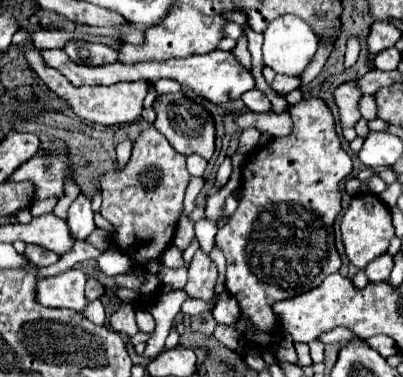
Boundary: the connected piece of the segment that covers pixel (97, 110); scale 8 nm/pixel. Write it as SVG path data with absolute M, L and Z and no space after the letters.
M29 48L25 52L25 58L31 64L31 68L39 74L39 78L49 86L49 90L53 90L55 94L59 94L61 98L65 98L69 102L71 110L77 116L81 116L81 118L85 118L89 122L107 124L107 126L113 126L113 124L131 124L137 118L141 118L143 100L145 100L147 88L149 88L147 80L145 82L143 80L139 80L139 82L117 82L117 84L111 84L111 86L81 86L81 88L75 88L55 68L45 66L43 60L41 60L41 56L39 56L39 52L35 48Z

